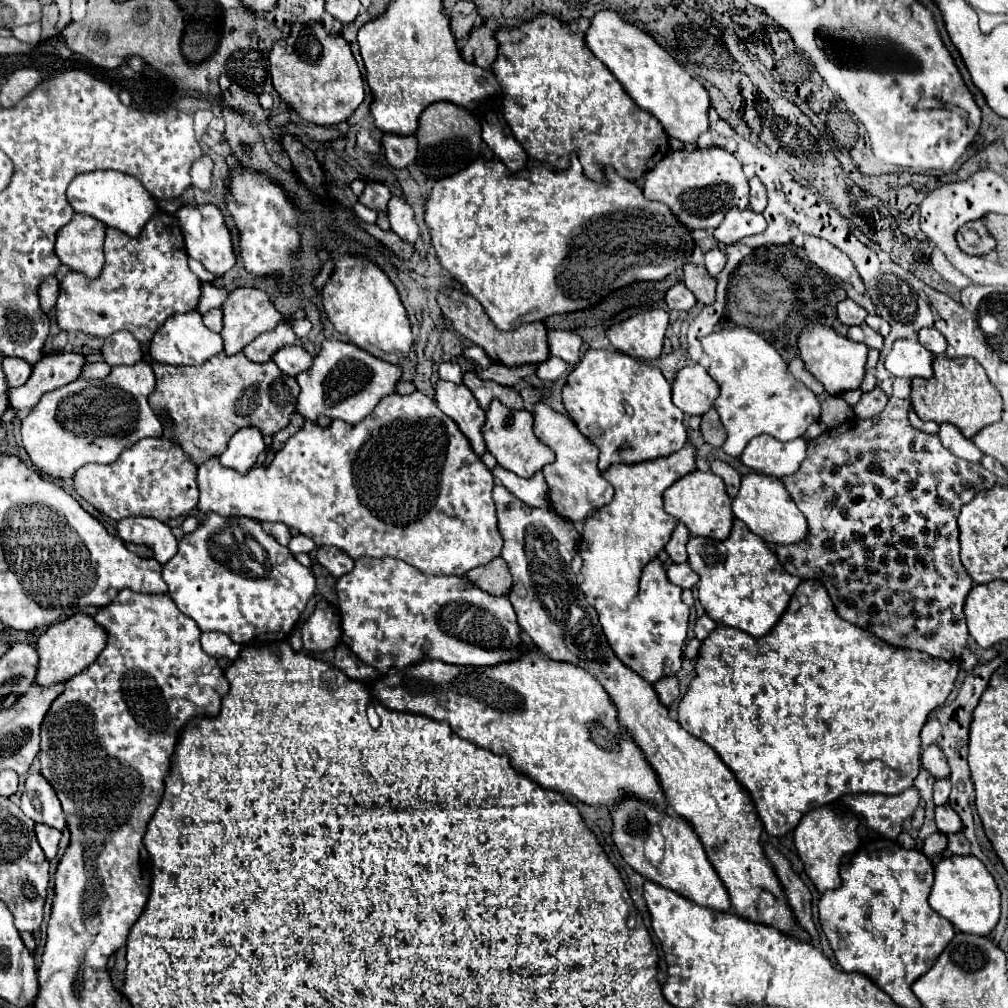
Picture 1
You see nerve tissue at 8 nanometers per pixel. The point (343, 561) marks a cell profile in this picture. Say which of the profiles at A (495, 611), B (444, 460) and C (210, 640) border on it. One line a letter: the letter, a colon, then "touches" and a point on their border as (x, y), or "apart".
A: touches (348, 571)
B: touches (339, 549)
C: apart

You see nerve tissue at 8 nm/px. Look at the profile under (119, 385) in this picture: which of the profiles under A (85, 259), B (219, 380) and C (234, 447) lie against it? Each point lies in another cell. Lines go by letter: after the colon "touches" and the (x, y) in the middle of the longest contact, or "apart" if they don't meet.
A: apart
B: touches (152, 405)
C: apart

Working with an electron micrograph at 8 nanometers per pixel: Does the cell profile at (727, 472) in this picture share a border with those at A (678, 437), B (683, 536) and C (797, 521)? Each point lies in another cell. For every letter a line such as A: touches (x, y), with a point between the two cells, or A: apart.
A: apart
B: apart
C: touches (739, 487)

